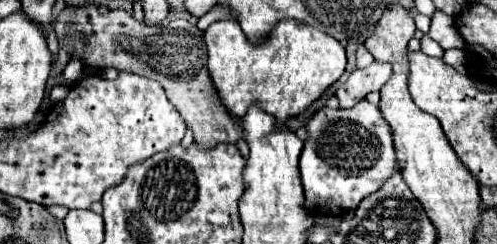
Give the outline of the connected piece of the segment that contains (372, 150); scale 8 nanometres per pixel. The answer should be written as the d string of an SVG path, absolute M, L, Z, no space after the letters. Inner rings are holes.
M366 99L356 103L352 109L328 109L322 107L308 123L308 141L304 143L302 155L300 155L300 173L302 173L302 185L306 203L304 207L312 215L336 215L338 211L350 211L356 209L358 203L376 193L384 181L394 173L396 169L396 155L392 147L392 133L386 119L380 115L380 109Z

